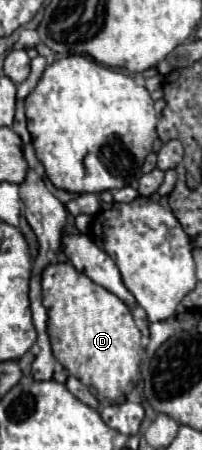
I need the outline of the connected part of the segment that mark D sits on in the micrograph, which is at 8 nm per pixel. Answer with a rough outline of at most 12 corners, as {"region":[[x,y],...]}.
{"region":[[71,263],[45,267],[55,359],[101,405],[137,385],[127,305]]}

